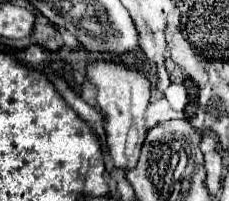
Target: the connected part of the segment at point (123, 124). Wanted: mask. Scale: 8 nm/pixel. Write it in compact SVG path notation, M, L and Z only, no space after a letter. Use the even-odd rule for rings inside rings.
M90 61L86 79L96 87L96 107L104 113L106 143L114 167L132 169L140 155L140 145L146 135L146 107L150 103L150 79L138 67L128 67L114 61Z

